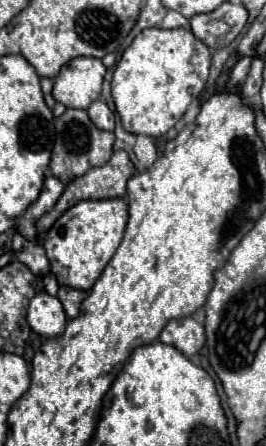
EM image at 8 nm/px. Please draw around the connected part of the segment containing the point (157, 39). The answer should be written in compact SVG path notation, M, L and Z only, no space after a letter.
M184 27L146 29L124 51L112 77L112 97L128 133L160 137L168 133L196 95L202 93L210 69L210 49Z

